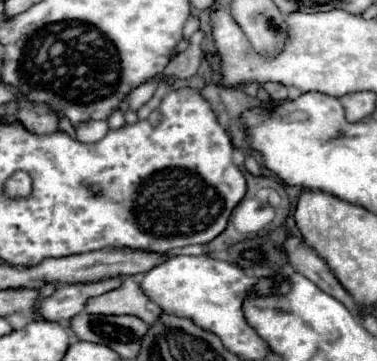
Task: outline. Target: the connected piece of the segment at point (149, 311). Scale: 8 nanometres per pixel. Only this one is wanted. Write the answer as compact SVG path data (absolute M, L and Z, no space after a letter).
M125 276L121 288L89 300L85 310L89 314L105 314L105 316L131 314L139 316L147 324L155 324L159 320L159 314L163 314L163 310L159 310L159 306L155 306L155 302L151 302L147 294L143 294L143 290L139 290L139 284L135 282L133 276Z

